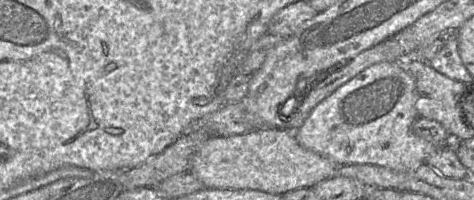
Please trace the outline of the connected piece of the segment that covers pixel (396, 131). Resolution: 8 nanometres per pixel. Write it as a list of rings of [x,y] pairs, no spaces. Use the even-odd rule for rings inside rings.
[[[379,62],[373,64],[341,85],[319,102],[302,125],[292,131],[298,143],[314,151],[336,165],[371,164],[393,170],[413,171],[436,150],[437,144],[415,135],[412,124],[419,117],[415,103],[416,83],[402,62]]]

